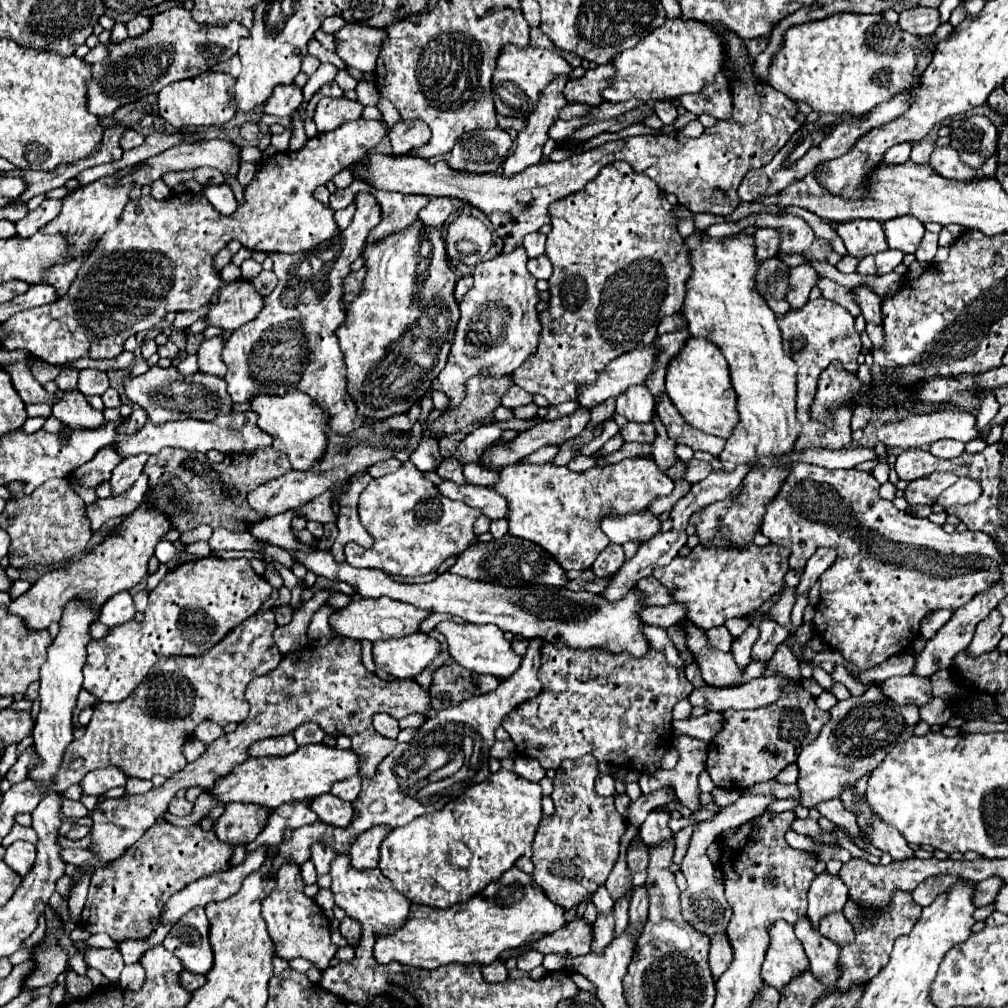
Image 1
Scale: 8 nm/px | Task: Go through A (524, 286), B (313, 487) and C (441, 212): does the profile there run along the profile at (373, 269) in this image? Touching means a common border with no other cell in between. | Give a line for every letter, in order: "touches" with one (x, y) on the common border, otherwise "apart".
A: touches (449, 351)
B: touches (390, 416)
C: touches (428, 225)

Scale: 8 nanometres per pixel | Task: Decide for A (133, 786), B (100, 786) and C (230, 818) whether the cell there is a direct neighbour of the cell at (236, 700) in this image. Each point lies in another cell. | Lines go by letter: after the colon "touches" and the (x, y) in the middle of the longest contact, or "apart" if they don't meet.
A: touches (140, 778)
B: touches (106, 766)
C: apart

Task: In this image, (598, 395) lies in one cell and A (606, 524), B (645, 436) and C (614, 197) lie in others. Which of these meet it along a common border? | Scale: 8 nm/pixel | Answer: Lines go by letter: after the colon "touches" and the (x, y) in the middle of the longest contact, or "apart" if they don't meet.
A: apart
B: apart
C: touches (606, 364)

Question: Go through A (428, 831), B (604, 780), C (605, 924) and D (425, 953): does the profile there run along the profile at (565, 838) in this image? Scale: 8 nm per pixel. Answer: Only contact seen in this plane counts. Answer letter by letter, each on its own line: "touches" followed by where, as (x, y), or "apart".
A: touches (534, 836)
B: touches (597, 792)
C: apart
D: touches (546, 894)

